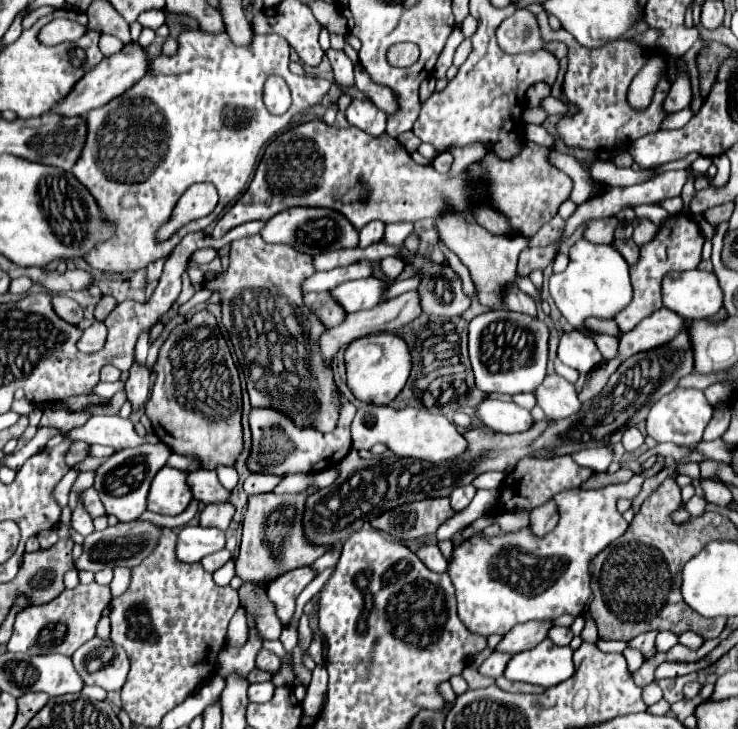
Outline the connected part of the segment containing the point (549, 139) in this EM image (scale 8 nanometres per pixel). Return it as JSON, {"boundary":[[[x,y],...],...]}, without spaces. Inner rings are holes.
{"boundary":[[[525,125],[525,139],[529,141],[535,141],[539,145],[545,145],[545,147],[553,147],[553,135],[549,135],[541,125]]]}

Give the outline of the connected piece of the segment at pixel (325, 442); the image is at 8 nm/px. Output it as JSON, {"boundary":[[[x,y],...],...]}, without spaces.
{"boundary":[[[343,397],[343,407],[339,411],[339,425],[333,433],[319,433],[317,429],[299,429],[287,417],[281,417],[275,409],[251,409],[249,425],[253,433],[253,451],[247,461],[251,471],[261,473],[317,473],[321,469],[337,465],[351,449],[351,421],[355,407]]]}

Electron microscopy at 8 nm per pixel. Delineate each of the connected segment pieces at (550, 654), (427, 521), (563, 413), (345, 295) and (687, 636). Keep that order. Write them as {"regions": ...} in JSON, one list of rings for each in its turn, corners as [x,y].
{"regions":[[[[543,639],[537,647],[513,655],[505,667],[509,681],[525,681],[533,685],[553,687],[575,673],[573,649],[569,645],[555,645]]],[[[443,497],[401,505],[373,519],[371,525],[397,541],[407,541],[435,533],[449,517],[453,517],[453,511],[449,509],[449,499]]],[[[547,375],[545,381],[535,389],[537,405],[549,419],[565,419],[581,411],[581,401],[571,383],[559,375]]],[[[379,277],[355,279],[355,281],[347,281],[347,283],[331,289],[333,297],[337,297],[337,301],[341,301],[341,305],[345,305],[347,313],[377,307],[381,303],[385,291],[387,291],[387,281],[383,281]]],[[[689,631],[689,633],[681,633],[679,635],[679,643],[685,645],[685,647],[689,647],[689,649],[699,649],[703,645],[703,639],[697,633]]]]}

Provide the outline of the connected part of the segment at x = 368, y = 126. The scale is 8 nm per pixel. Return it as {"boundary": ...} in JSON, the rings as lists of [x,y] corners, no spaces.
{"boundary":[[[353,99],[345,115],[353,127],[365,129],[365,133],[369,135],[377,137],[377,135],[383,135],[387,129],[387,113],[375,107],[375,103],[371,103],[369,99],[363,99],[363,101]]]}

